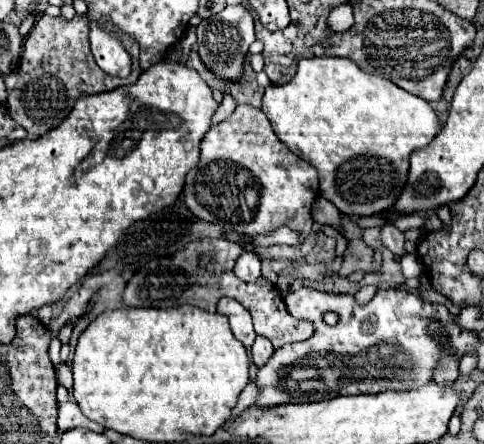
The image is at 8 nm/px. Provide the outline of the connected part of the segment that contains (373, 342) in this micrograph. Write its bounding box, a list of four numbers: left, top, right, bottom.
[253,286,439,408]

